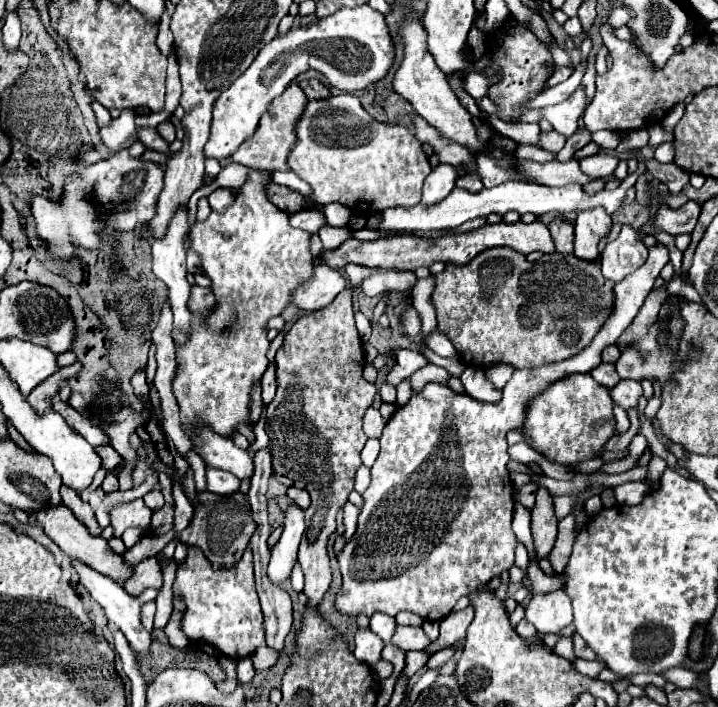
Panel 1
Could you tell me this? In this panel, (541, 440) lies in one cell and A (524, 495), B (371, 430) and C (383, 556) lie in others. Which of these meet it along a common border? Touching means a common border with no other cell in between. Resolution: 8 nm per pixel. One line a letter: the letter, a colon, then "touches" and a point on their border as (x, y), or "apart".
A: apart
B: apart
C: touches (545, 388)

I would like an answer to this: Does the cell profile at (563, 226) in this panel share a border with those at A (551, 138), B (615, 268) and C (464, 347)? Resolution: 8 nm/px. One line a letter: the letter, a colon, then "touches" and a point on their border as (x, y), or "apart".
A: apart
B: apart
C: touches (562, 252)

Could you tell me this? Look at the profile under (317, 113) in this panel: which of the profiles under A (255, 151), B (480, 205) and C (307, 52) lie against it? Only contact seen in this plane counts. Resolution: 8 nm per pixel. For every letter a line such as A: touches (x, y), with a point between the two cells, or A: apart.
A: touches (296, 136)
B: touches (398, 207)
C: touches (343, 91)

